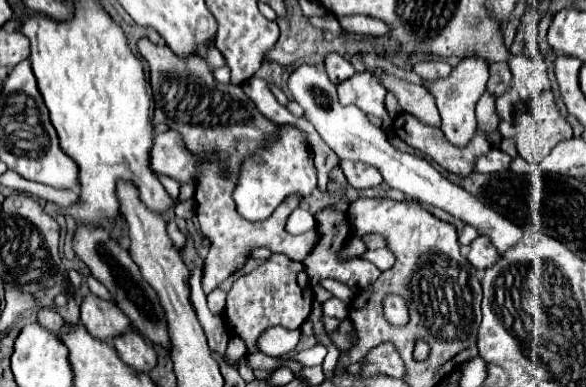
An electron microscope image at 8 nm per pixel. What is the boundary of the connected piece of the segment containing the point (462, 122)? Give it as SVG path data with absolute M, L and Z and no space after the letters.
M467 57L463 59L453 73L447 79L439 79L437 83L431 83L427 89L429 93L435 97L443 125L441 131L445 133L445 137L455 145L455 147L467 147L469 141L475 137L477 133L477 121L475 121L475 103L479 101L479 97L485 93L485 83L489 79L489 69L487 69L487 61L481 57Z

